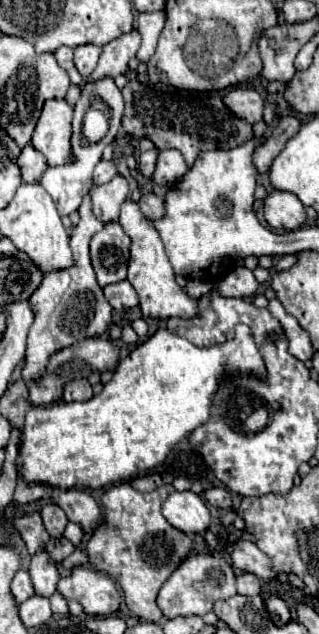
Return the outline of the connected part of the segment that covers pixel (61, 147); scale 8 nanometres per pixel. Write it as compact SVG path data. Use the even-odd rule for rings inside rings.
M51 99L43 105L41 117L37 121L35 133L33 133L33 147L41 151L47 157L49 165L63 165L67 157L71 157L71 117L73 117L73 107L65 99Z

